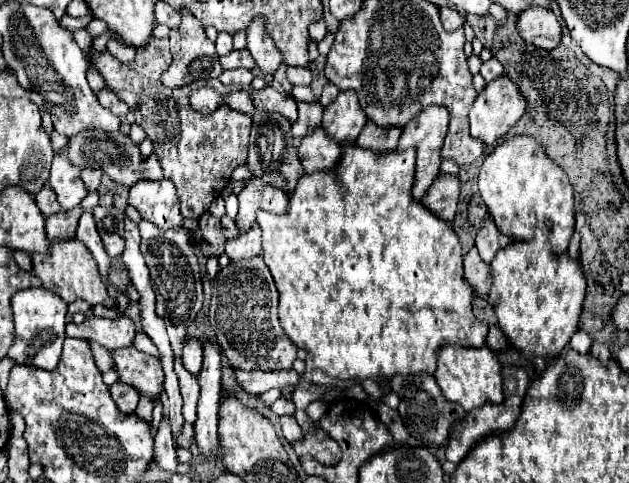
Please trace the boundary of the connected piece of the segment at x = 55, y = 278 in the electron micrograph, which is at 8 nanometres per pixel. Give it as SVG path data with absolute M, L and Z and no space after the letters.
M76 239L60 241L60 245L52 245L52 241L50 241L48 253L44 253L44 255L42 253L32 253L32 273L40 279L42 287L56 293L66 303L72 303L76 299L84 299L90 305L102 303L106 307L114 307L114 301L106 293L106 285L104 285L104 281L98 273L94 257Z

